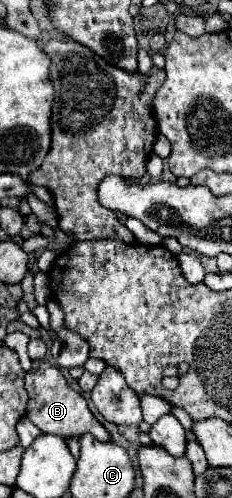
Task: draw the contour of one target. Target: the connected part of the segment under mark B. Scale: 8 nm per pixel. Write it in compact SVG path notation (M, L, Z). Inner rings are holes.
M41 362L37 370L31 370L25 374L25 390L29 394L29 404L27 404L27 418L41 428L41 432L47 434L57 434L61 438L81 438L83 434L93 434L101 442L109 442L111 436L105 430L105 426L91 414L87 400L75 392L63 374L59 372L57 366L49 362Z

